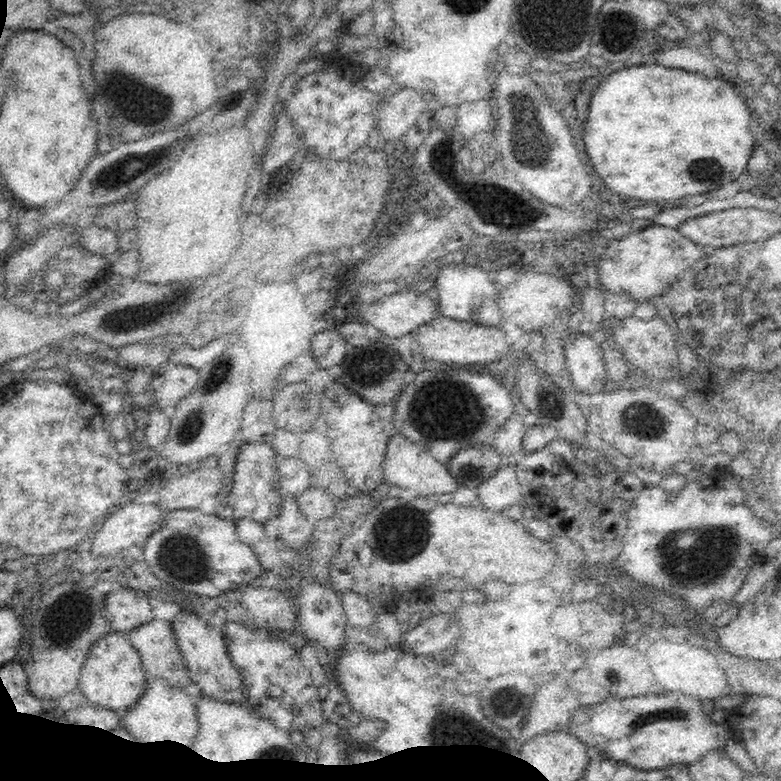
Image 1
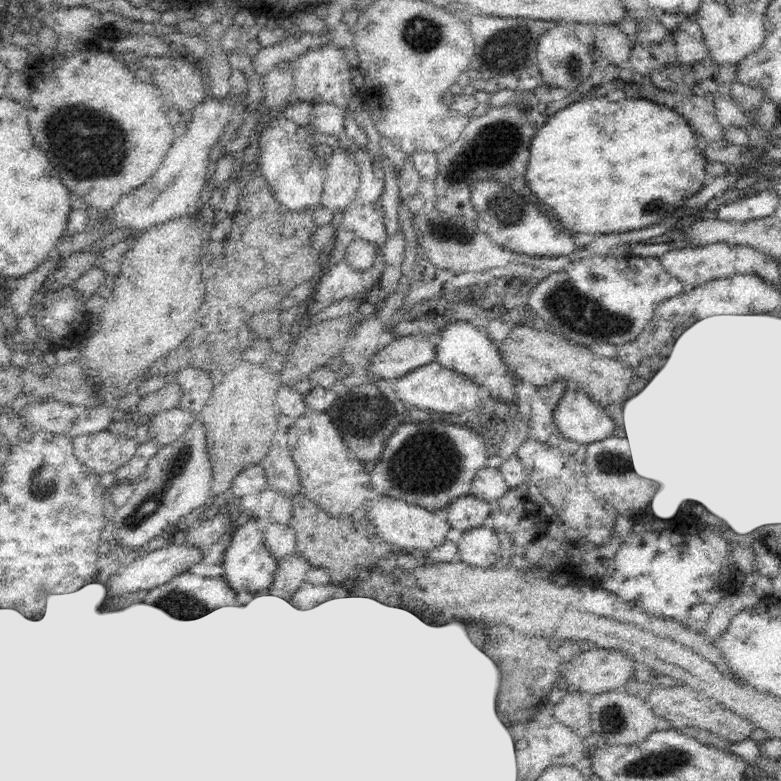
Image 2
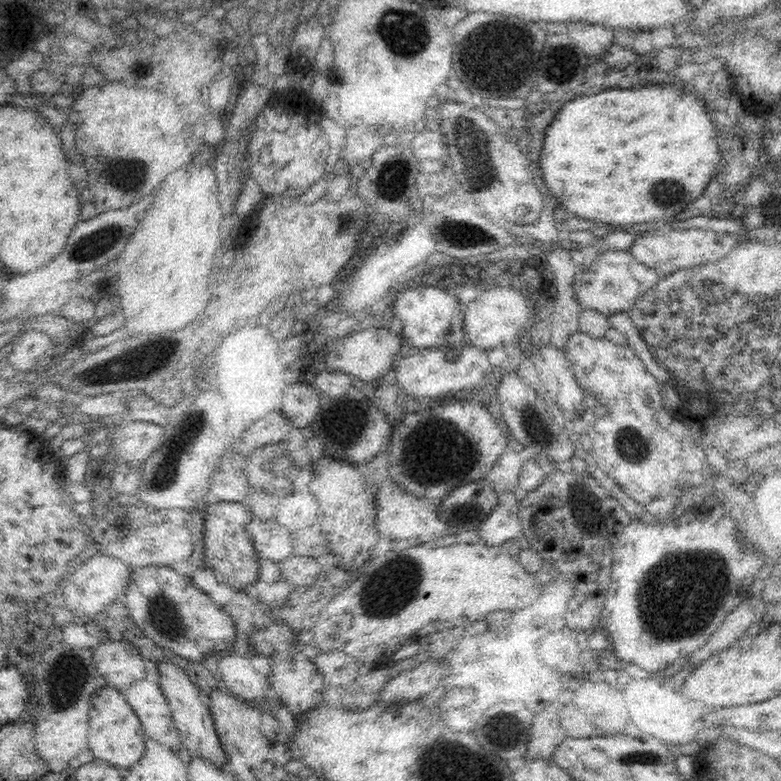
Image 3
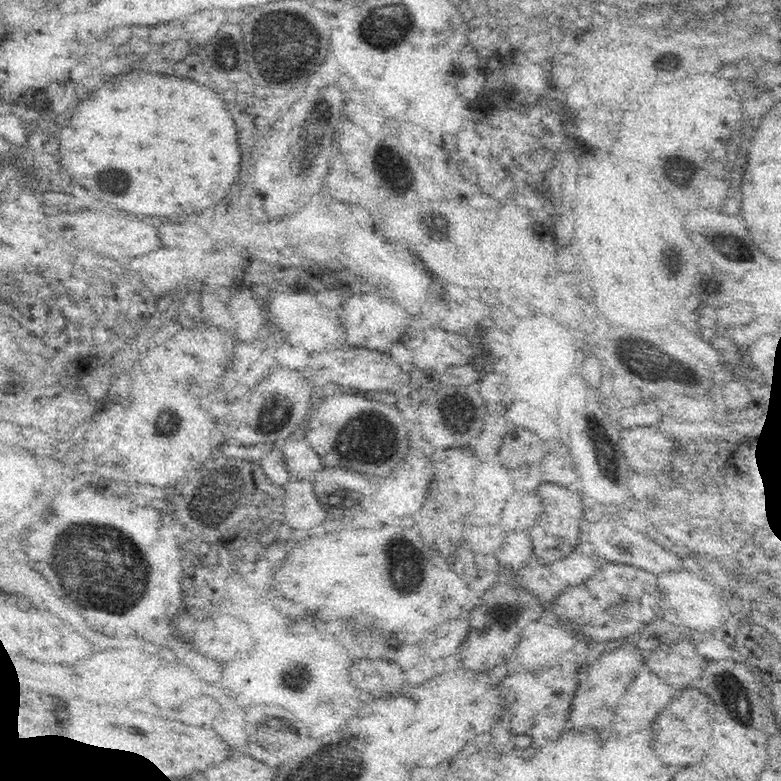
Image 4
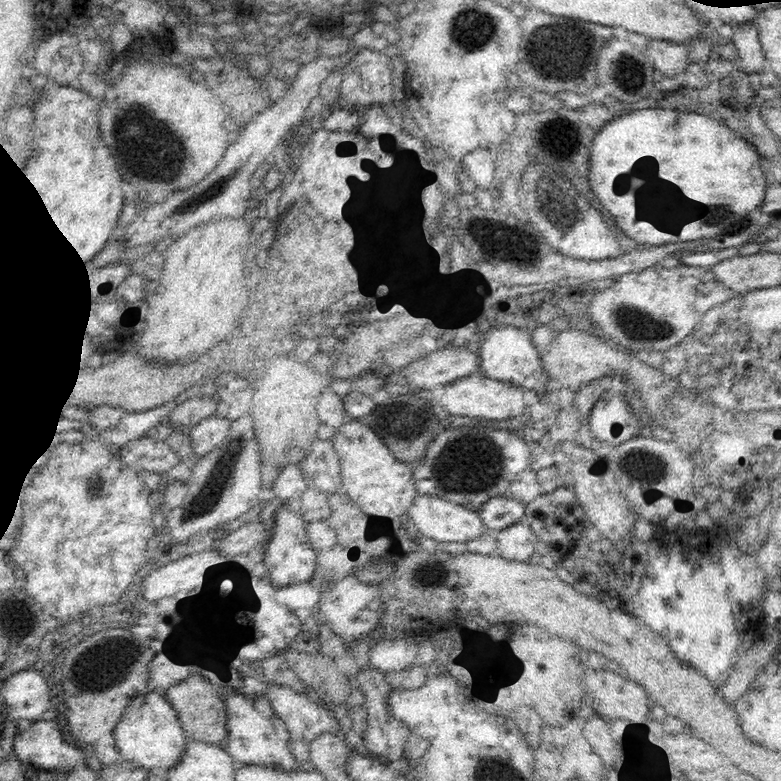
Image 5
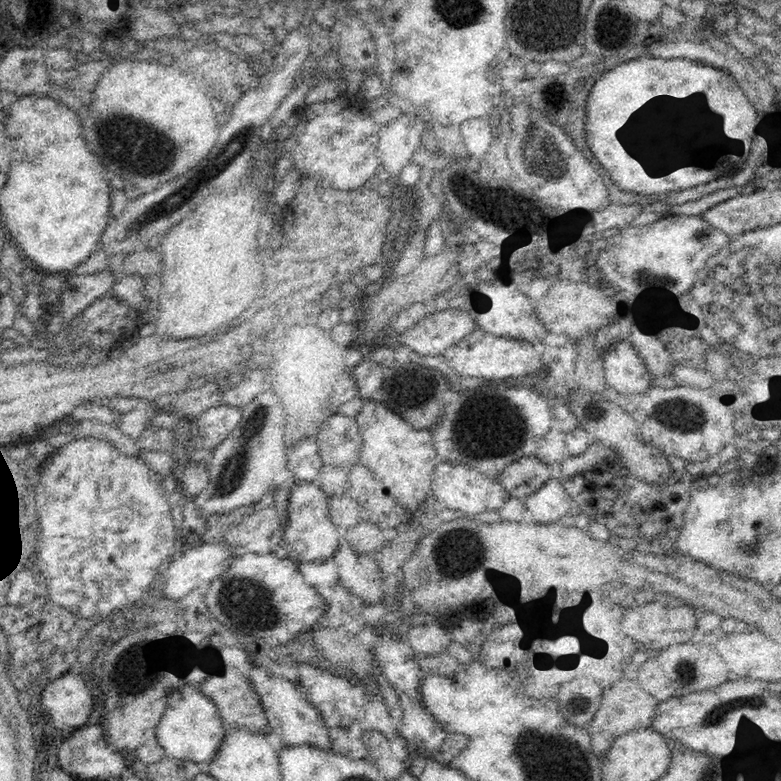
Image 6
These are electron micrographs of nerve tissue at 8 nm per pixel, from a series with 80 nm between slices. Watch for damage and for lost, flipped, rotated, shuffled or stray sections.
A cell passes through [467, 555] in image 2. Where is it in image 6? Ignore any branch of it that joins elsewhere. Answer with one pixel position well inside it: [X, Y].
[552, 504]

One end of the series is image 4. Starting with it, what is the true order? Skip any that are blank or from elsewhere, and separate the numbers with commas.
4, 3, 1, 6, 5, 2

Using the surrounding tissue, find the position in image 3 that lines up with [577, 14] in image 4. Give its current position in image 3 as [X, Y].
[226, 12]

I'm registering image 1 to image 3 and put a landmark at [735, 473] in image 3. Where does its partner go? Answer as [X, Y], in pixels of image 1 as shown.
[749, 445]

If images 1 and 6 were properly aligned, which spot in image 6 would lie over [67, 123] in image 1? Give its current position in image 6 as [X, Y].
[77, 181]

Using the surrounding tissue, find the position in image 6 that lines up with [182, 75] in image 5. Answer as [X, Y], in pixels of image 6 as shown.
[156, 64]

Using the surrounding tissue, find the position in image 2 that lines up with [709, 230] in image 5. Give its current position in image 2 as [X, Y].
[653, 219]

